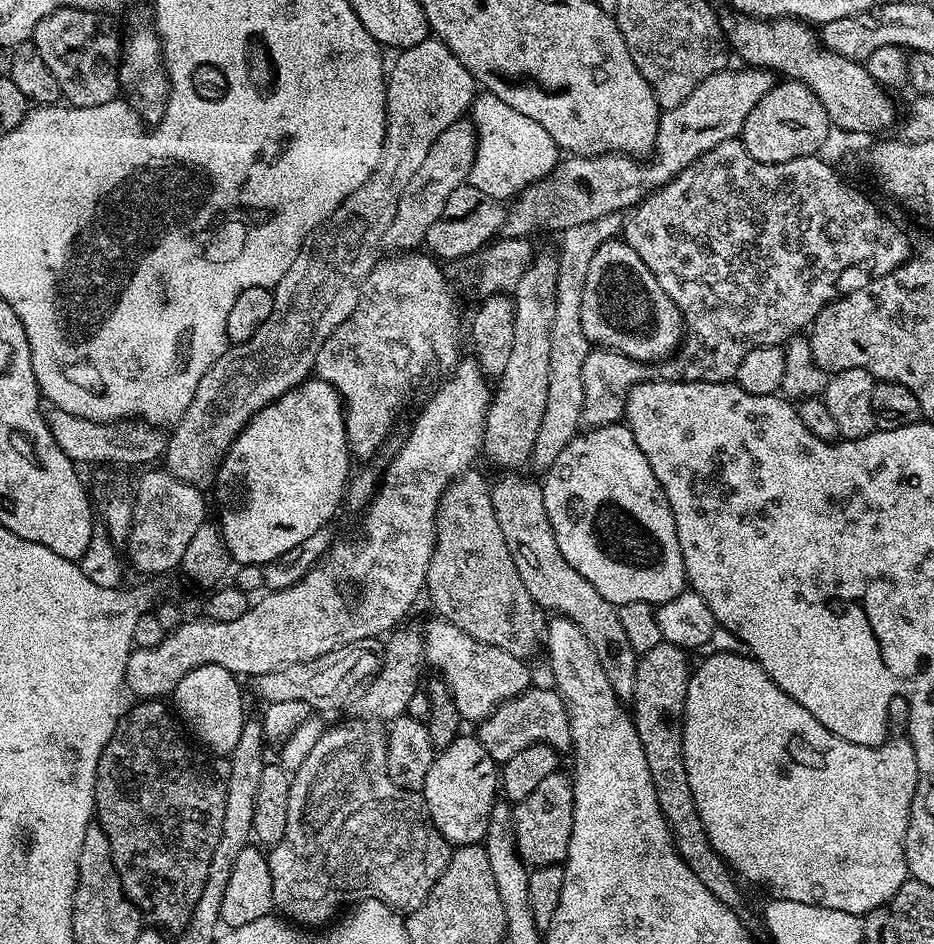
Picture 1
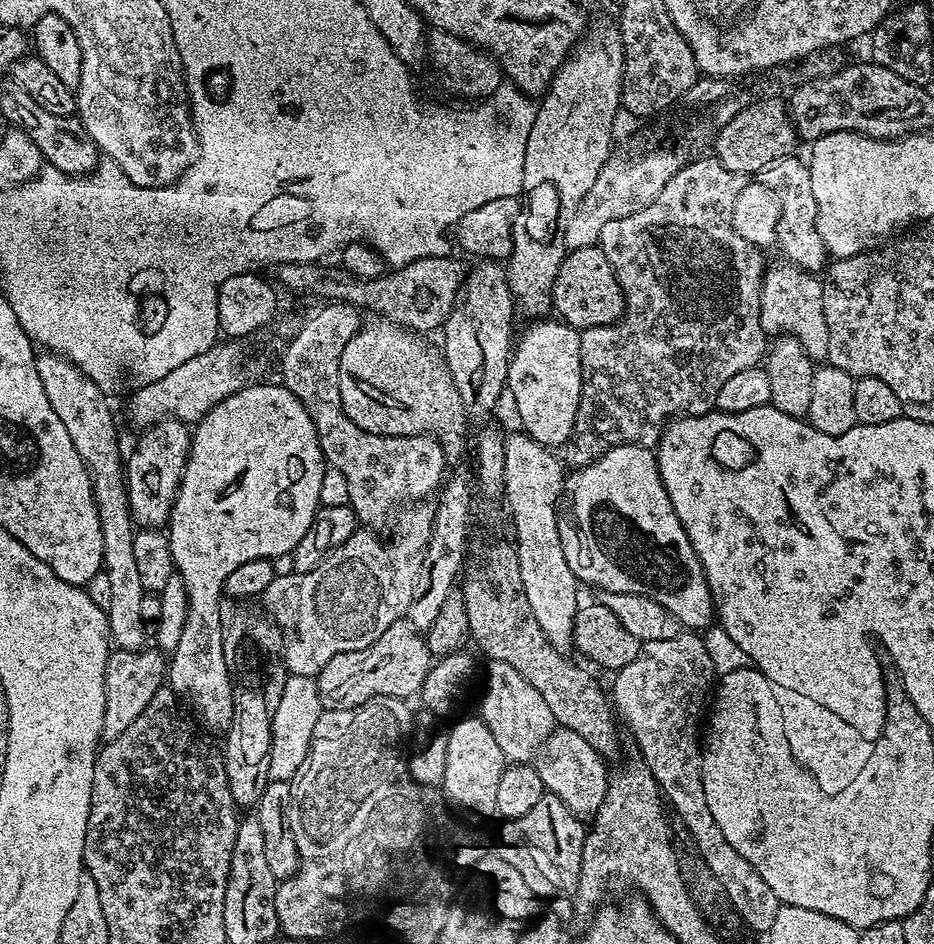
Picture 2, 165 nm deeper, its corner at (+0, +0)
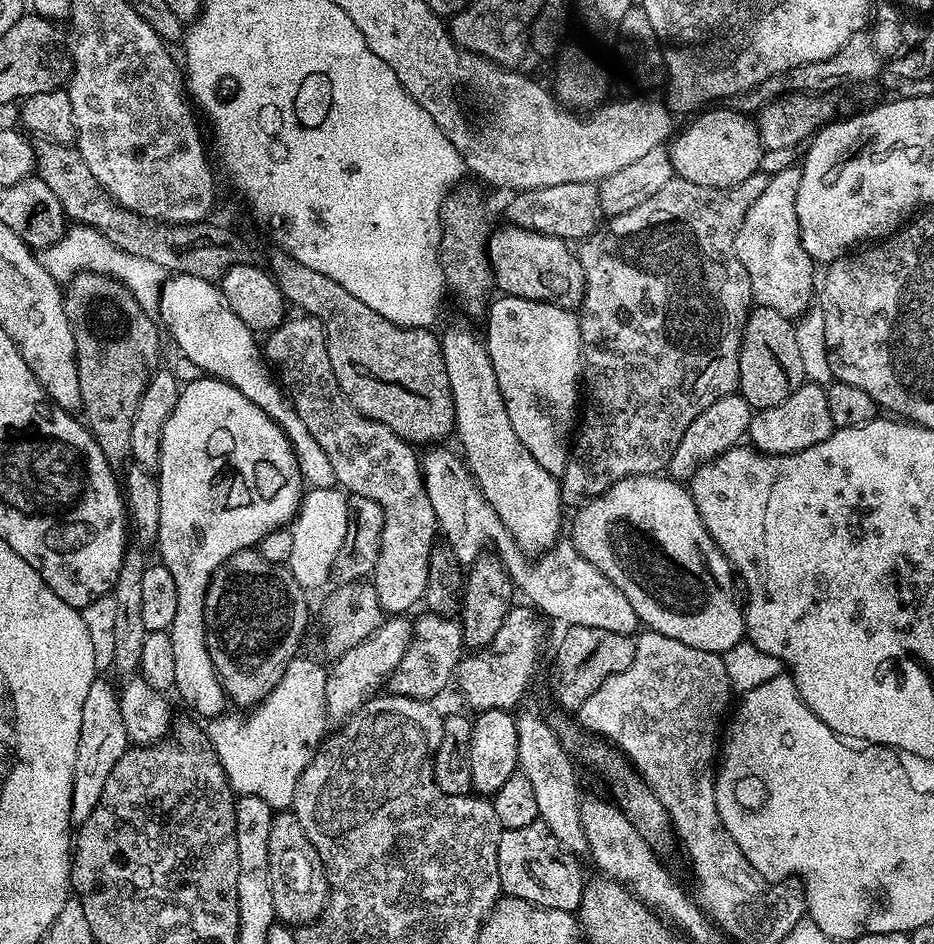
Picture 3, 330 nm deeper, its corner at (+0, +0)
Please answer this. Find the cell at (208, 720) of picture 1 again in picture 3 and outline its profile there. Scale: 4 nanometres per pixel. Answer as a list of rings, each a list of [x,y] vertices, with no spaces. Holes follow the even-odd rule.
[[[207,374],[197,377],[197,380],[181,387],[178,402],[162,430],[158,469],[162,514],[156,544],[160,548],[159,563],[170,572],[177,590],[177,614],[167,629],[170,647],[174,649],[174,692],[184,699],[190,711],[205,716],[205,721],[211,722],[225,713],[226,697],[206,646],[204,598],[208,583],[226,558],[243,548],[255,549],[267,532],[285,527],[298,512],[306,485],[292,444],[281,425],[254,406],[246,394],[224,380],[216,380]]]

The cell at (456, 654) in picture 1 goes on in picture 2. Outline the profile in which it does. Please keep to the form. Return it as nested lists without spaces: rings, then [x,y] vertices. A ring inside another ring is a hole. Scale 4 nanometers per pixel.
[[[501,660],[491,661],[488,668],[488,689],[480,700],[478,715],[481,720],[490,726],[490,734],[494,734],[494,740],[498,746],[502,746],[502,754],[505,761],[514,764],[527,764],[535,761],[540,747],[547,745],[552,739],[552,733],[557,727],[554,714],[550,714],[550,706],[546,706],[542,694],[514,670]]]

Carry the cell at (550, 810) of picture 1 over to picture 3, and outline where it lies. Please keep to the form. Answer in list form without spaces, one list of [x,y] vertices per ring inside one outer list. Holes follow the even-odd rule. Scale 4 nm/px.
[[[537,818],[530,826],[505,828],[498,842],[500,887],[507,895],[522,898],[539,908],[553,908],[575,913],[584,896],[586,880],[580,877],[579,859],[566,854],[558,838],[550,834],[544,821]]]

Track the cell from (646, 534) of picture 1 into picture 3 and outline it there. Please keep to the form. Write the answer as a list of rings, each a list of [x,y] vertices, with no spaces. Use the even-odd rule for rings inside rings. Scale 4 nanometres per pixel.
[[[668,474],[650,476],[627,476],[614,486],[610,486],[601,496],[579,505],[572,520],[572,545],[626,598],[634,614],[645,629],[666,634],[666,638],[678,638],[694,650],[724,652],[745,639],[744,608],[736,601],[736,592],[732,589],[734,569],[727,558],[718,550],[714,538],[706,530],[698,510],[694,506],[691,491],[681,481],[673,480]]]

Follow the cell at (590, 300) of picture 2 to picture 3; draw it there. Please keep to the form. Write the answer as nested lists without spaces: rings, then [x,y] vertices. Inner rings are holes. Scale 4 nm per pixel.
[[[503,226],[488,237],[488,261],[492,263],[492,279],[497,289],[503,290],[509,296],[525,296],[531,300],[541,300],[547,304],[557,304],[572,310],[584,298],[584,271],[580,265],[579,255],[572,252],[565,241],[557,236],[547,236],[531,232],[525,228]]]

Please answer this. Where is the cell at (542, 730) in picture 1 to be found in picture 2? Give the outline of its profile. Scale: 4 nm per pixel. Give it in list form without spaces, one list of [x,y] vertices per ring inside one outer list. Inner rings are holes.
[[[557,727],[552,733],[550,741],[550,749],[552,748],[552,780],[550,776],[550,792],[551,795],[562,798],[562,802],[566,802],[566,806],[570,810],[570,814],[574,814],[574,818],[591,822],[595,820],[596,815],[600,812],[604,799],[608,790],[608,778],[610,768],[605,757],[598,754],[598,750],[594,750],[594,746],[590,746],[590,742],[586,742],[586,738],[582,738],[582,734],[574,734],[569,728]]]

